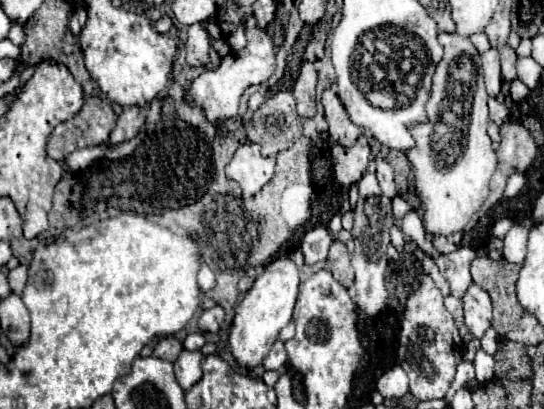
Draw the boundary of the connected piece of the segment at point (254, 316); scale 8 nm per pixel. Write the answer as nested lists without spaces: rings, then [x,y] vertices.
[[[276,258],[264,268],[254,286],[244,294],[236,308],[228,336],[228,348],[240,366],[254,368],[262,364],[272,344],[278,340],[280,330],[292,320],[292,310],[298,296],[298,274],[298,266],[292,260]]]

